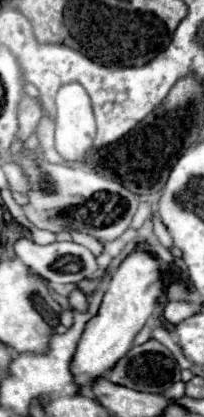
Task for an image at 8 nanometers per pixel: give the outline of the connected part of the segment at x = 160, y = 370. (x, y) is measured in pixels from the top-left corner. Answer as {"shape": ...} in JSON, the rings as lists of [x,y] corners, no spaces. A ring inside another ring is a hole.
{"shape":[[[147,340],[141,346],[133,346],[113,368],[113,372],[109,372],[105,376],[109,382],[131,388],[131,390],[139,390],[139,392],[165,392],[167,388],[171,388],[175,382],[181,380],[181,368],[177,366],[173,354],[159,344],[157,340]]]}

